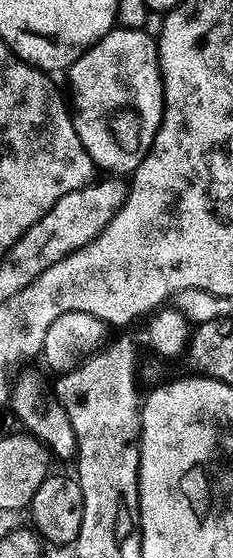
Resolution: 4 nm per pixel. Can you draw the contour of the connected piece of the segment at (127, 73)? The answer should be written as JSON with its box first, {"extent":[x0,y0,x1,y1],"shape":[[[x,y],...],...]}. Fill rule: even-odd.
{"extent":[67,27,165,175],"shape":[[[115,27],[109,32],[102,41],[96,41],[82,57],[69,66],[67,70],[69,76],[69,89],[73,92],[73,101],[71,97],[71,112],[73,115],[73,126],[79,135],[79,139],[83,143],[83,147],[87,147],[87,155],[91,155],[94,166],[98,170],[104,171],[109,175],[129,175],[133,170],[139,167],[139,163],[143,163],[143,159],[147,155],[147,151],[151,147],[151,143],[155,139],[155,135],[161,126],[161,116],[165,110],[165,88],[161,82],[161,58],[157,55],[156,40],[148,37],[143,29],[122,29]]]}

